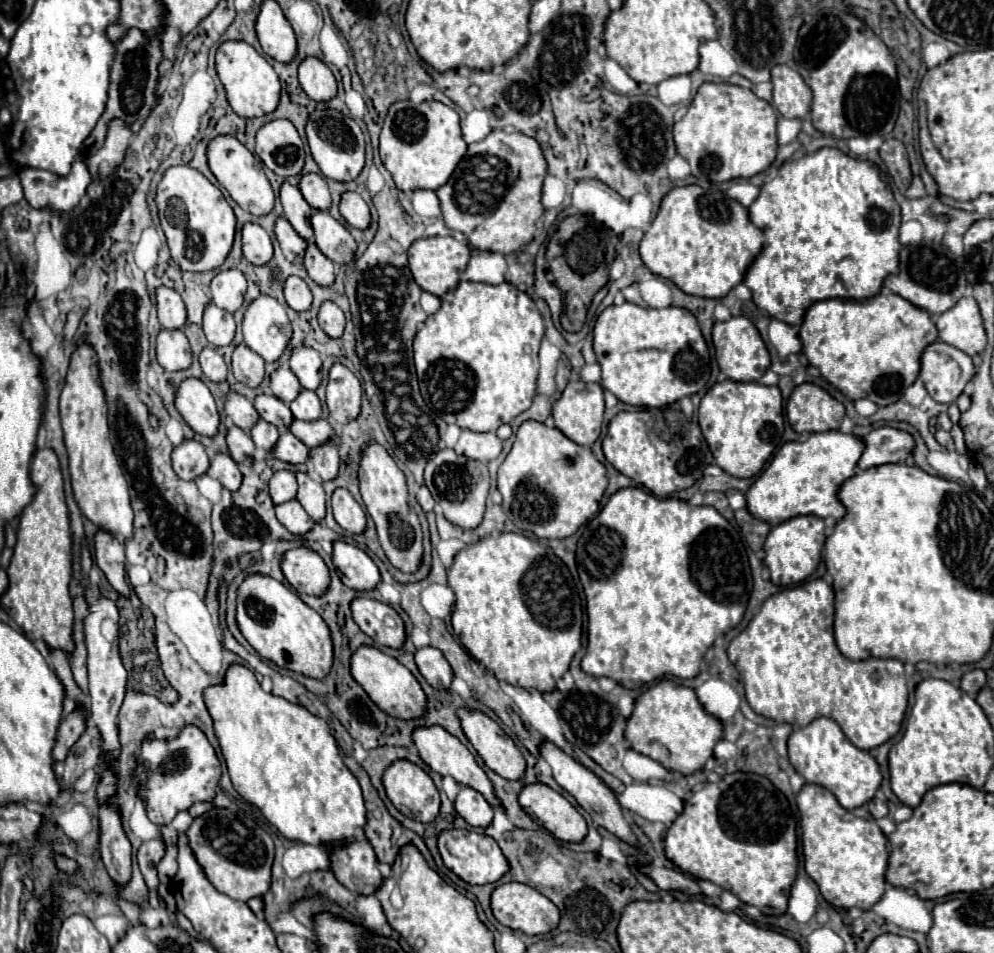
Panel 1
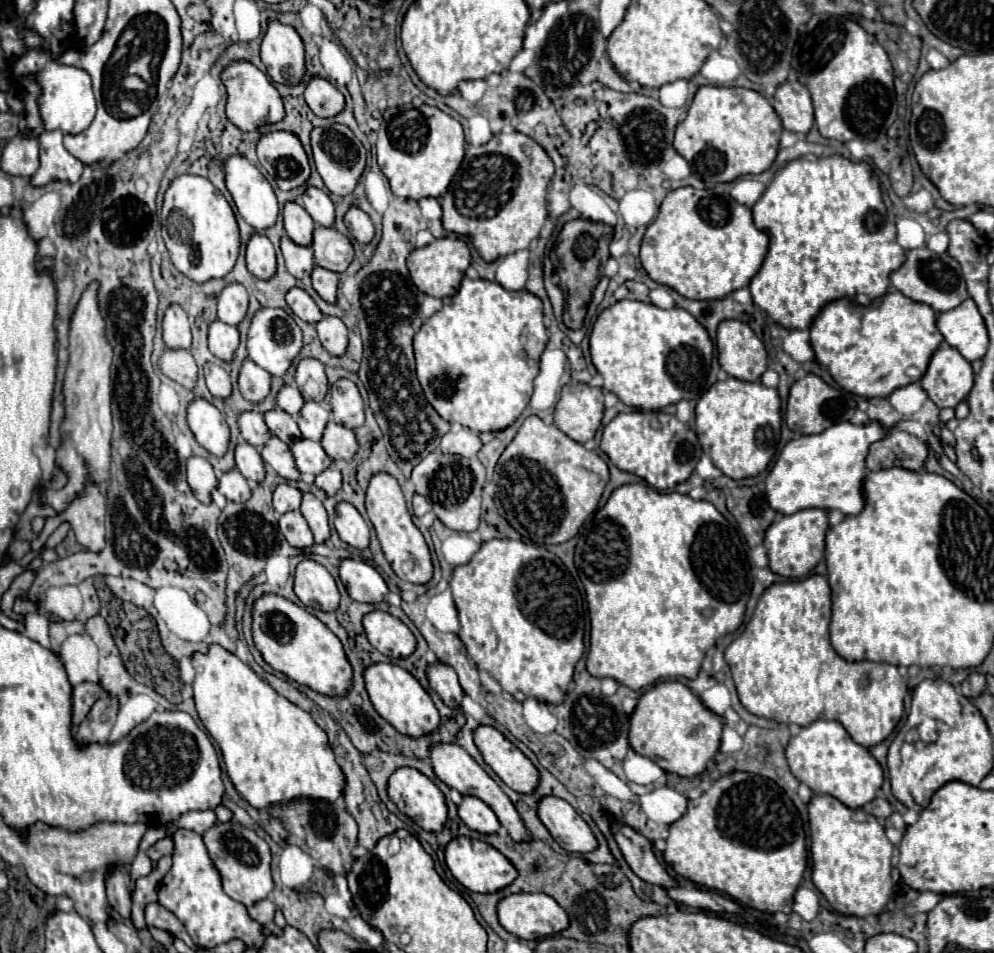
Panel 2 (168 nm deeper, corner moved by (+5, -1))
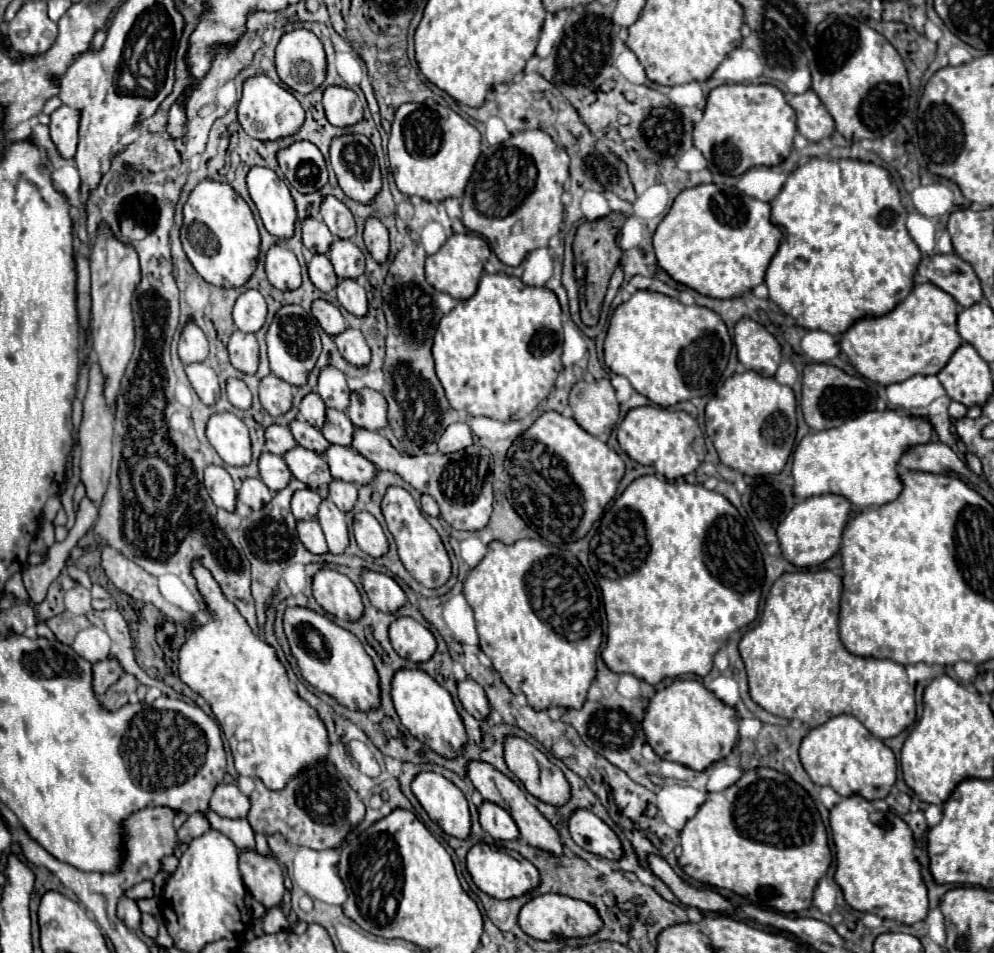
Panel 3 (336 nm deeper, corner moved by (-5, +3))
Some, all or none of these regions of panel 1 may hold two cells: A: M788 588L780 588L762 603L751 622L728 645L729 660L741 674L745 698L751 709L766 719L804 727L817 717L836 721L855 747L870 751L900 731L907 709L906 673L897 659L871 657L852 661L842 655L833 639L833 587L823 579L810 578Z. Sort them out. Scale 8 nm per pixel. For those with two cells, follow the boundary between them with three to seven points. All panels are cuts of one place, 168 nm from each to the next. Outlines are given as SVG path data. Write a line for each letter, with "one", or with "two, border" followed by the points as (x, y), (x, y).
A: one

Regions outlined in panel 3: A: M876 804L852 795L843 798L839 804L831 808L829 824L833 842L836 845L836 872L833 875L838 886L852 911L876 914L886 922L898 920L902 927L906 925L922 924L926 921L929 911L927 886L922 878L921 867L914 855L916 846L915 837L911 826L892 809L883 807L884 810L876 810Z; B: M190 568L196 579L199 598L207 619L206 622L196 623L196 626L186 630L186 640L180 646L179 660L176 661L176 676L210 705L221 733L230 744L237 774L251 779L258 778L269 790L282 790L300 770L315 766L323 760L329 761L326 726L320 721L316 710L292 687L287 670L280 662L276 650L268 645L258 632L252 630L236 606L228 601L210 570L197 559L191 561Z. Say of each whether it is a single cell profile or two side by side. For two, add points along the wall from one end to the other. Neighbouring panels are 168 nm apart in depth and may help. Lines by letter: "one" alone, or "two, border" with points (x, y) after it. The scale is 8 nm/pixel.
A: one
B: one

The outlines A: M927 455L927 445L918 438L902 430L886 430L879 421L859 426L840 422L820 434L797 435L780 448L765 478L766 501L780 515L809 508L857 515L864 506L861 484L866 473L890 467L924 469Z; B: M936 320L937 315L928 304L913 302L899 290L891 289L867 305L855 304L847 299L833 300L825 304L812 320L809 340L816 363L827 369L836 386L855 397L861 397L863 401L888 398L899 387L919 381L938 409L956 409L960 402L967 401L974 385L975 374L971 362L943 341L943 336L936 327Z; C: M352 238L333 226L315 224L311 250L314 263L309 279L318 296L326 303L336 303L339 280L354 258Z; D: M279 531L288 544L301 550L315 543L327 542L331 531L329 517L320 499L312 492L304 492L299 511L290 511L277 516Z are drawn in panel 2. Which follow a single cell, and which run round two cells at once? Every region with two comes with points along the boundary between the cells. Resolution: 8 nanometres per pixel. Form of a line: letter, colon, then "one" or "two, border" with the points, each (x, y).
A: two, border (886, 430), (868, 448), (864, 460), (868, 471)
B: two, border (942, 340), (929, 357), (926, 369), (919, 381)
C: two, border (315, 265), (330, 269), (341, 276)
D: two, border (299, 511), (310, 530), (314, 543)

